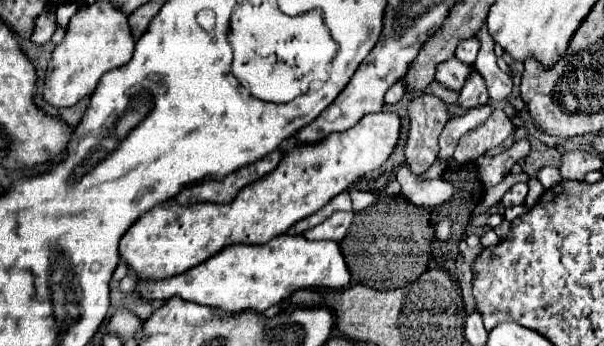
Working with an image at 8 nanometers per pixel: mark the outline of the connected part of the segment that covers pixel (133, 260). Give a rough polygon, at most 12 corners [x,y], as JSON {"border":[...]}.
{"border":[[397,112],[291,148],[229,204],[141,214],[121,258],[165,280],[267,244],[381,168]]}

